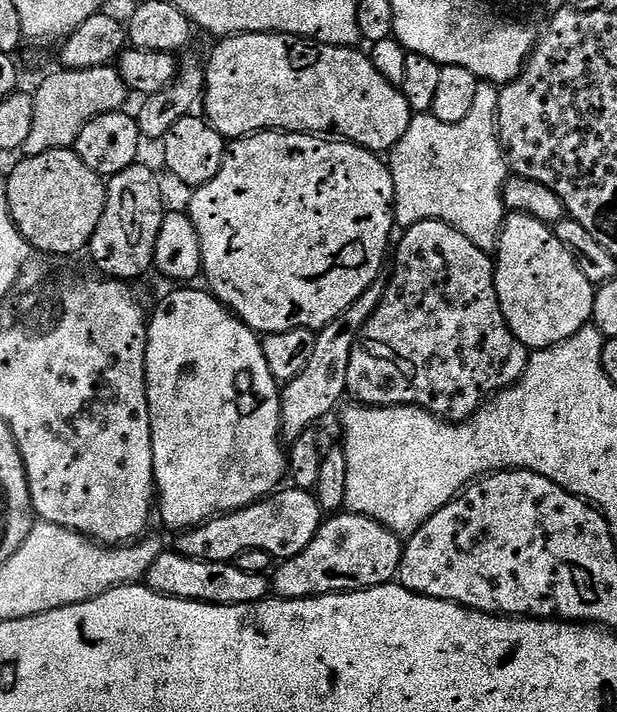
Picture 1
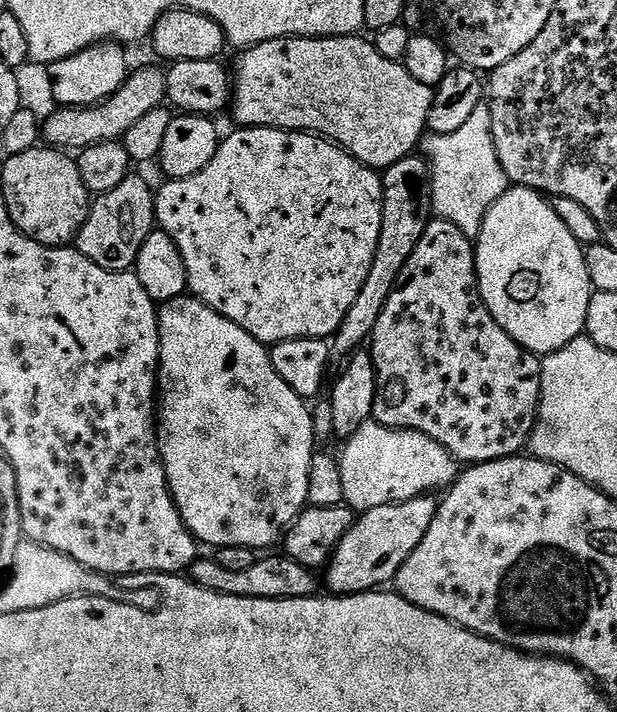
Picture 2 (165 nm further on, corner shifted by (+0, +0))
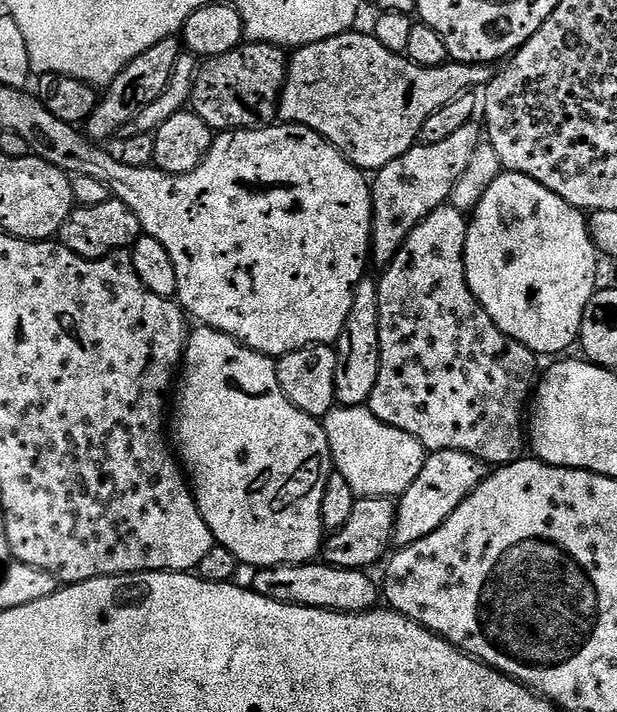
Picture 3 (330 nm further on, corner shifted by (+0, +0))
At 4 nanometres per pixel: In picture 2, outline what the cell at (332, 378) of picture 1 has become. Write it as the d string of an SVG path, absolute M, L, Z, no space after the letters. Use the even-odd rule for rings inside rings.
M413 154L394 162L394 166L383 169L382 179L382 230L378 234L374 262L370 266L370 274L366 274L366 282L362 282L362 290L358 290L358 298L354 298L354 306L346 310L346 318L331 341L332 354L336 358L351 356L363 345L360 344L363 340L365 343L371 337L372 328L378 326L378 318L382 318L382 310L386 310L386 302L396 288L402 266L410 262L410 254L414 254L414 246L418 246L418 238L422 238L433 215L432 165L423 155Z

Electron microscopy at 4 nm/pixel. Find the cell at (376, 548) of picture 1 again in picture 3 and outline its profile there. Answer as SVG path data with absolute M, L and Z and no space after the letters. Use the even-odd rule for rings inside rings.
M442 450L433 452L425 459L422 470L418 478L399 497L396 506L396 530L394 533L394 544L397 549L410 546L426 534L434 534L472 491L483 482L486 475L486 465L484 461L474 458L465 452L458 450Z

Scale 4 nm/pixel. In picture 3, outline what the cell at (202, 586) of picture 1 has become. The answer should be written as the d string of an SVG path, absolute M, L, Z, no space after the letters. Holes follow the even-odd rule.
M323 562L287 564L259 569L255 573L254 591L274 602L321 608L327 612L370 612L378 604L378 584L368 575L367 571L358 568L335 568Z

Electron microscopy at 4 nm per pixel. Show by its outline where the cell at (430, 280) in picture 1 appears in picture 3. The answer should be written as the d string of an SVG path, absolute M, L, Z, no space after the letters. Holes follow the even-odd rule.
M445 206L434 210L423 220L406 238L402 250L383 269L384 277L378 280L378 314L380 315L380 369L378 370L378 386L374 386L374 394L368 399L367 407L386 426L394 426L406 434L414 437L429 453L442 450L458 450L470 454L474 458L484 461L488 466L512 464L521 459L526 452L526 409L534 396L534 389L538 383L536 372L537 353L531 352L522 342L510 338L486 314L483 306L476 301L468 285L466 270L464 269L464 251L468 237L468 220L465 213L457 208Z

